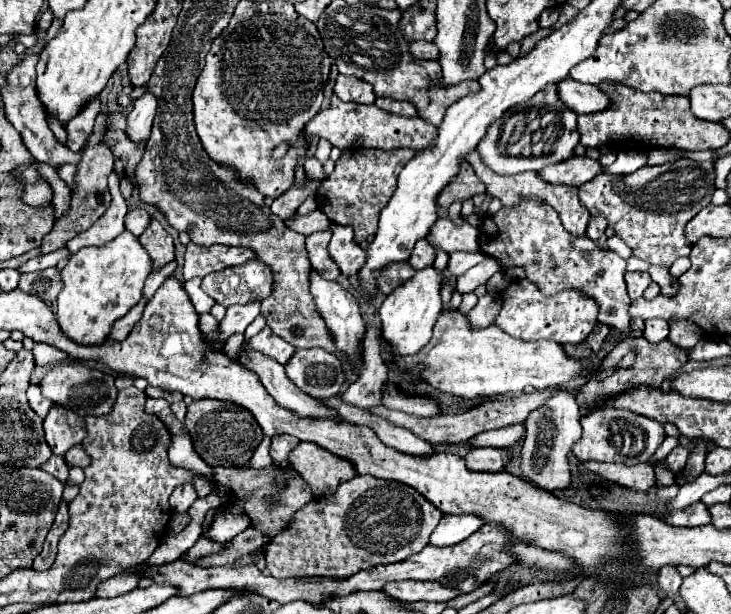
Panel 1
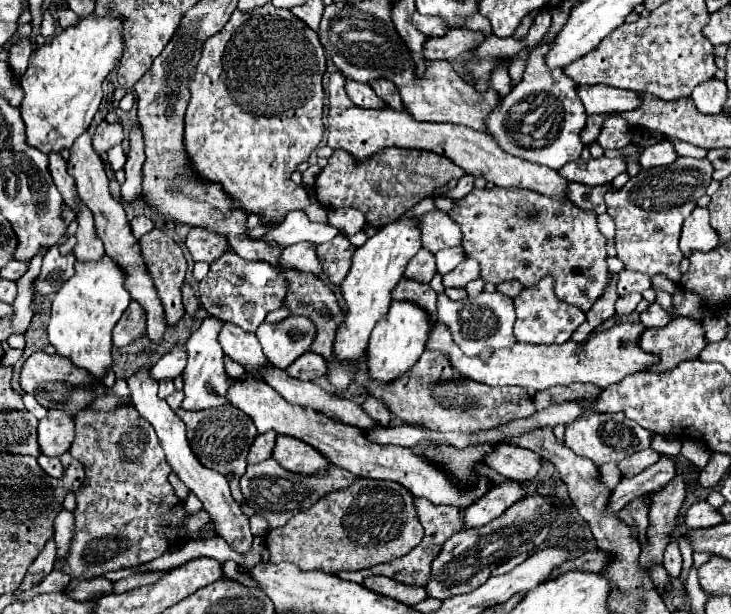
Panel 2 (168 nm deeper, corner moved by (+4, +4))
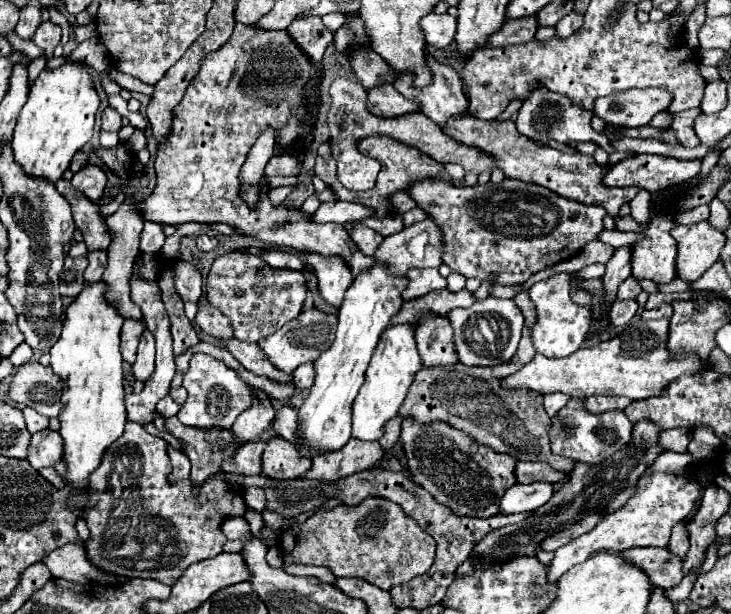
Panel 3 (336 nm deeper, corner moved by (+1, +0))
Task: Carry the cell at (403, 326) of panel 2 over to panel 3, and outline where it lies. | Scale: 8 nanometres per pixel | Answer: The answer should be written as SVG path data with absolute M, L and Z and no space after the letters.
M393 326L383 332L377 350L371 358L371 364L365 374L365 384L361 386L355 402L353 402L353 430L351 438L357 440L379 440L383 436L385 424L399 416L399 408L407 396L407 390L415 378L415 374L423 368L421 358L417 356L417 344L413 340L415 332L407 326Z

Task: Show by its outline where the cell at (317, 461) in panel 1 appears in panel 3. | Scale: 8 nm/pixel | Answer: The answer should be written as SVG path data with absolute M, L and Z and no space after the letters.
M271 436L261 456L261 472L269 478L299 478L311 468L311 460L297 456L295 444L289 444L281 436Z

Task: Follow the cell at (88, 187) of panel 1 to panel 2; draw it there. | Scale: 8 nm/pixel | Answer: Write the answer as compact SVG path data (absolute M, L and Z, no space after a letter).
M102 122L96 132L94 132L94 138L92 138L92 148L102 156L108 152L108 148L120 144L124 140L124 132L122 132L122 126L120 124L108 124L108 122Z

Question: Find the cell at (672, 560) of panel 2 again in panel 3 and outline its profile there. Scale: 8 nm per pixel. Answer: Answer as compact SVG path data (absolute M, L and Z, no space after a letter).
M681 522L673 528L669 548L671 548L671 552L677 552L677 556L685 558L685 552L689 550L689 532L685 528L685 522Z

